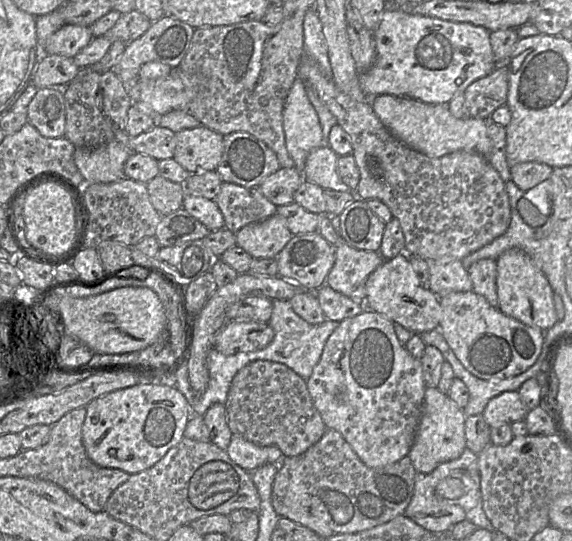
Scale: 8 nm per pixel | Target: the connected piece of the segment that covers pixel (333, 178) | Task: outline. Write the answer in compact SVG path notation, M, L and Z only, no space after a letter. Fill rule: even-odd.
M329 145L312 149L305 161L304 180L312 182L323 189L348 191L337 172L338 156Z

